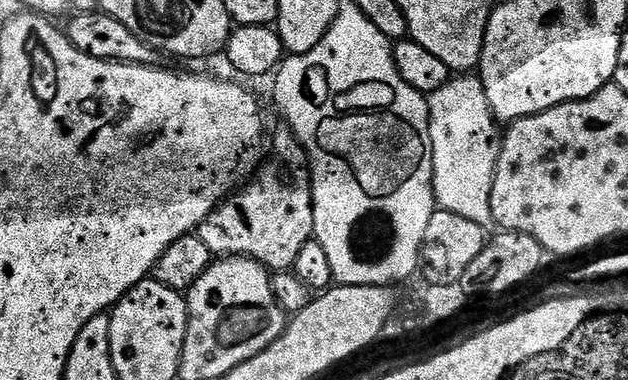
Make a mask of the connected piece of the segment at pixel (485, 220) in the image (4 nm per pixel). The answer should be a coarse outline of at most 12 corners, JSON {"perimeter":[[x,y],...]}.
{"perimeter":[[480,76],[429,103],[433,199],[484,227],[501,154]]}

